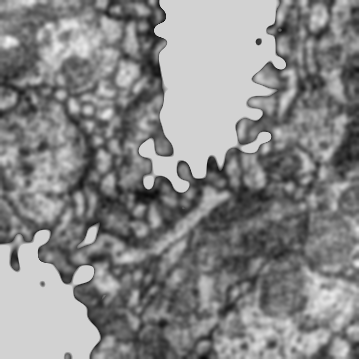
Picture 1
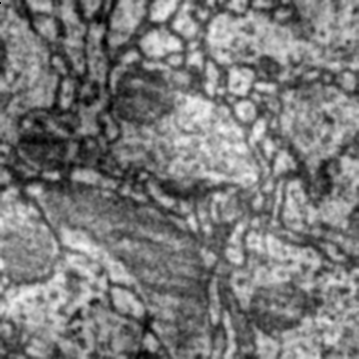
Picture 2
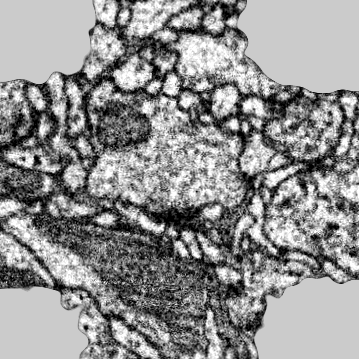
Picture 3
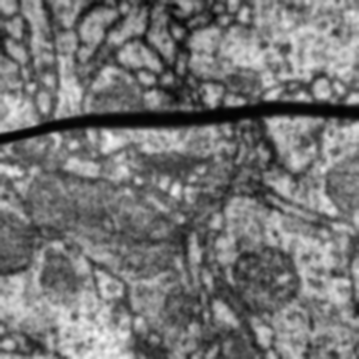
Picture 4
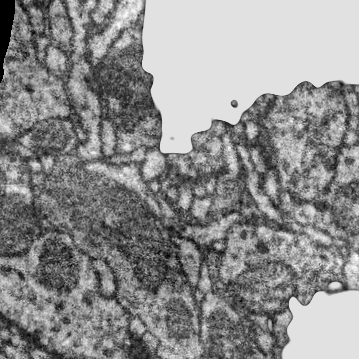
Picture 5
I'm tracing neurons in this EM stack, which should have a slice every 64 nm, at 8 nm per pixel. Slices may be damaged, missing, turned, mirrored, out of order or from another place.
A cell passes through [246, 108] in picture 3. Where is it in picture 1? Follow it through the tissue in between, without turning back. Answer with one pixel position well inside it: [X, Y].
[106, 88]

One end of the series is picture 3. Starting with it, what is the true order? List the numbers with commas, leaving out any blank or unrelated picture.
3, 2, 4, 5, 1

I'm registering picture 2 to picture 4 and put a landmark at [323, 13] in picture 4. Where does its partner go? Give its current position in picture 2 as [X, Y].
[354, 11]

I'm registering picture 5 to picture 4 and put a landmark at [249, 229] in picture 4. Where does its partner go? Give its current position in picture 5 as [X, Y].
[252, 252]

